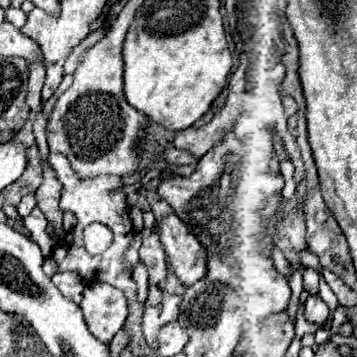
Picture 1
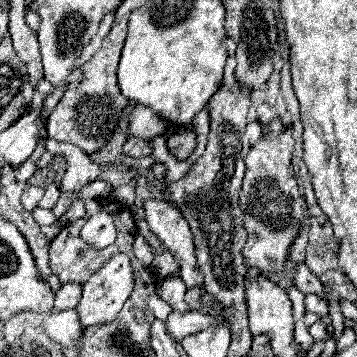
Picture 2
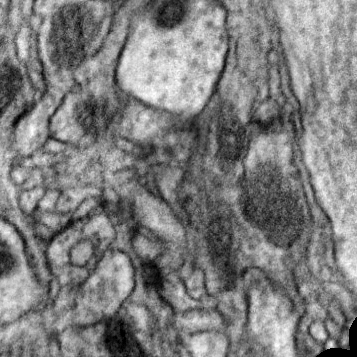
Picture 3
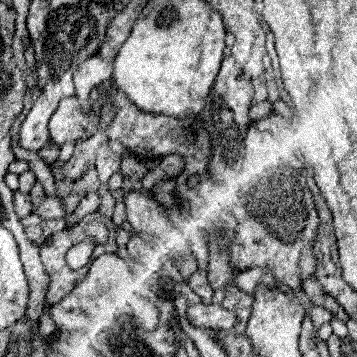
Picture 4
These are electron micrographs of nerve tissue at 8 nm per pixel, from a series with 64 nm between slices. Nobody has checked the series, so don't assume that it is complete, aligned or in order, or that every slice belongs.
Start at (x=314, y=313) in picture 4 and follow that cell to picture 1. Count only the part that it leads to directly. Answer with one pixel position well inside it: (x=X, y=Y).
(x=311, y=278)

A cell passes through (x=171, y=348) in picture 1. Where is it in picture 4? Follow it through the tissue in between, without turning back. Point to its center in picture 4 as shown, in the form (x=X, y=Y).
(x=212, y=317)

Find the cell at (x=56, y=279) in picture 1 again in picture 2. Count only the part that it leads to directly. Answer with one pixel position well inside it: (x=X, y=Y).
(x=70, y=295)

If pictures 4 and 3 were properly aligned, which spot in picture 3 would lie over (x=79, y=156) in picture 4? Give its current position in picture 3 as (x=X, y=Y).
(x=83, y=152)

